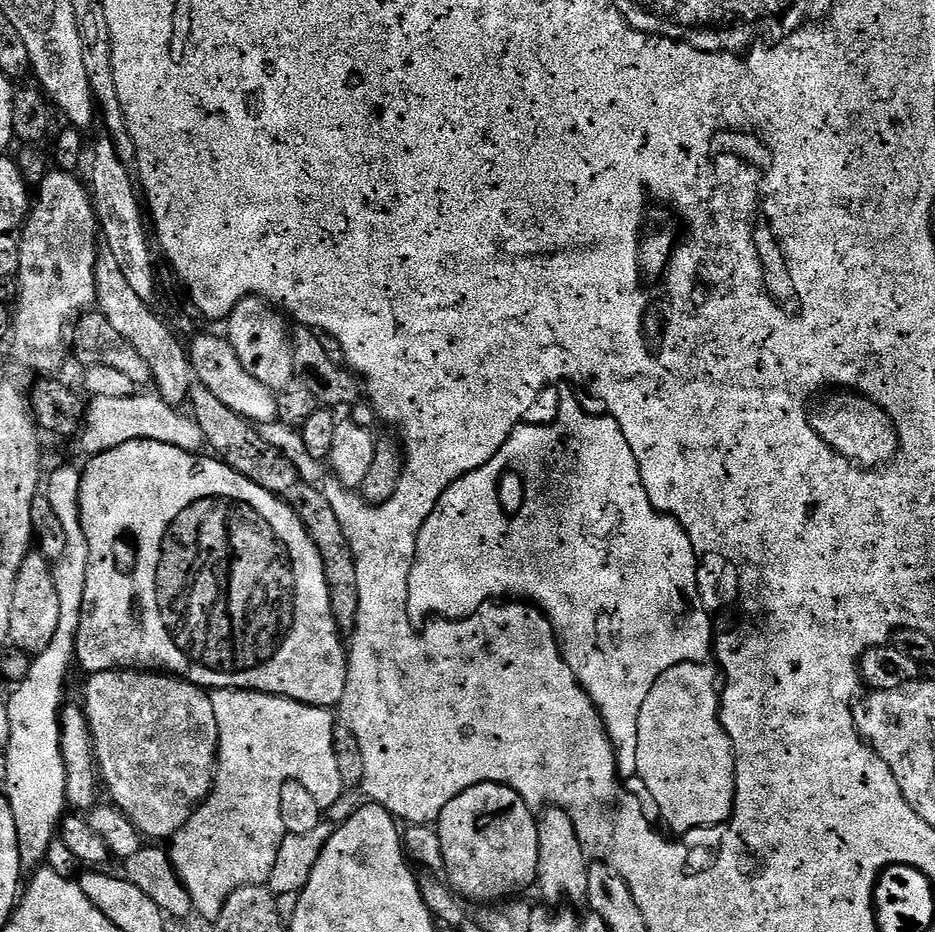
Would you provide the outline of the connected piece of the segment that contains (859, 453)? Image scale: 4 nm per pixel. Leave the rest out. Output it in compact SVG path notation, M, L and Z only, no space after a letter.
M859 394L840 395L844 396L826 401L817 412L811 413L813 430L845 460L860 466L883 465L890 456L888 447L894 444L894 425L887 411Z

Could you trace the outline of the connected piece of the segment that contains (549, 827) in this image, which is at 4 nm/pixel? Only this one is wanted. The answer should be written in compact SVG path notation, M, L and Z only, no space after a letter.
M545 807L538 816L538 868L536 879L538 888L544 891L550 900L573 900L576 904L584 904L588 898L589 857L578 838L578 830L561 808Z

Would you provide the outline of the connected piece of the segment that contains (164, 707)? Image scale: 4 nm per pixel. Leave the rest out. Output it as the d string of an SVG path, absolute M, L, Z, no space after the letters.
M160 670L94 672L87 679L82 704L92 729L92 746L96 750L103 787L104 784L108 787L111 803L120 808L145 837L153 836L156 842L167 841L186 826L216 782L220 735L212 697L198 685Z

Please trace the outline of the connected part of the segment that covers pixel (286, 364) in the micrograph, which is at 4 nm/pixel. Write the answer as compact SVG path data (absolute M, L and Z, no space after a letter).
M248 296L242 302L238 302L238 306L234 306L232 313L226 317L226 324L226 339L230 342L234 354L238 354L238 362L242 362L242 366L251 376L258 378L258 382L279 394L297 379L290 324L285 313L279 308L260 296Z

